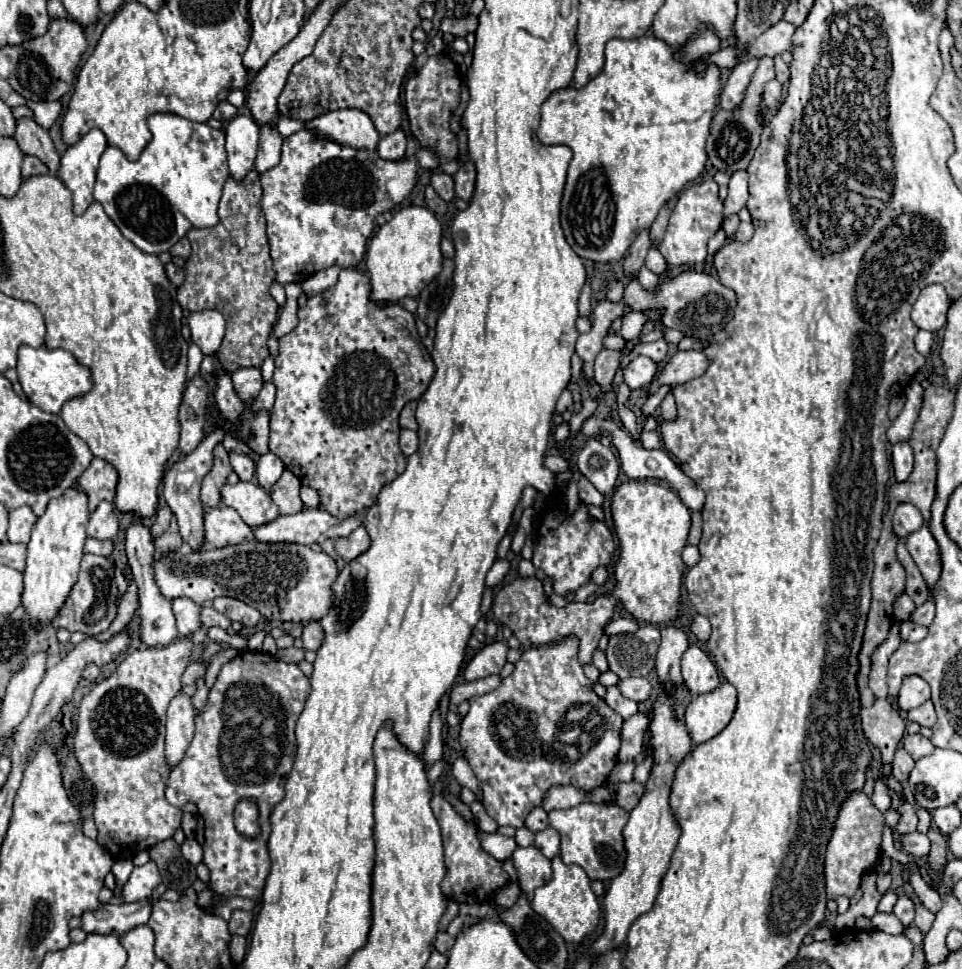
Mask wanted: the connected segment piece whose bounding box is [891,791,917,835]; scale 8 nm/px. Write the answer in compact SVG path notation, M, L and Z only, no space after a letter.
M891 791L891 797L893 797L893 809L899 809L901 811L901 821L899 821L899 825L897 825L897 833L899 835L905 835L905 833L913 833L915 829L917 829L917 815L915 815L915 807L911 807L907 801L905 803L901 803L899 801L899 795L895 795L893 791Z

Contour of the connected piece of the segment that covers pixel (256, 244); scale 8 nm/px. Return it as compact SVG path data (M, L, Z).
M249 171L245 179L235 181L231 175L223 185L223 195L219 201L219 223L207 229L191 229L187 233L191 241L191 255L185 261L185 281L177 289L177 301L185 311L195 309L217 309L227 319L227 333L219 347L219 363L225 371L233 373L241 367L261 367L267 351L267 339L271 335L273 323L277 321L279 305L269 293L269 285L275 279L275 271L271 271L271 255L269 243L265 235L265 215L261 209L261 183L259 173Z

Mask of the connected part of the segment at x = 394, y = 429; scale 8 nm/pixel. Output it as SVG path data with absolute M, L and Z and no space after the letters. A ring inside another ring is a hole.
M343 269L339 275L339 281L331 289L311 297L307 305L299 309L299 325L291 333L279 339L279 355L275 359L275 375L273 375L273 385L277 387L277 399L275 399L275 407L271 411L271 421L269 421L271 423L269 449L285 463L285 467L291 473L295 473L301 479L301 483L311 485L319 491L325 511L329 511L331 515L339 519L357 515L359 511L377 503L377 495L381 487L393 481L397 475L401 475L401 471L405 471L405 455L399 449L399 431L401 431L399 413L405 407L405 403L419 399L425 393L425 389L429 387L433 379L433 373L435 373L435 367L433 367L431 355L427 353L427 349L423 347L417 335L415 317L407 309L403 309L399 303L389 303L389 307L381 307L381 303L373 303L373 299L369 299L369 277L357 269Z

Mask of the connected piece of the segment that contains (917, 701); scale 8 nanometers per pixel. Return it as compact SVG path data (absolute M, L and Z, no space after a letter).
M909 675L903 679L901 691L899 691L899 707L903 711L919 707L929 697L931 697L931 689L929 689L929 683L925 683L925 679L921 679L919 675Z

